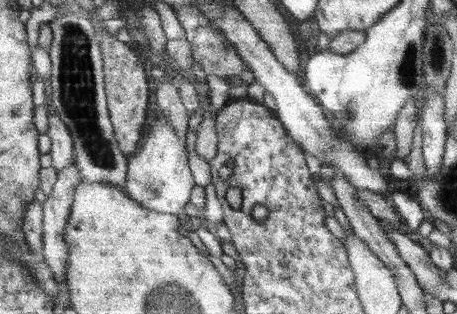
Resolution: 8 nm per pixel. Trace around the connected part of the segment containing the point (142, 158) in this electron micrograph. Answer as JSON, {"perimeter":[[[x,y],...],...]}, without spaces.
{"perimeter":[[[162,115],[150,125],[150,130],[142,141],[141,150],[130,157],[124,191],[144,208],[157,213],[178,214],[185,217],[190,195],[192,196],[196,187],[191,166],[188,165],[188,157],[186,141],[177,135],[176,130]]]}

